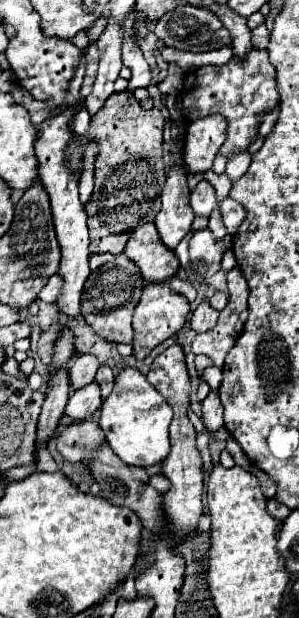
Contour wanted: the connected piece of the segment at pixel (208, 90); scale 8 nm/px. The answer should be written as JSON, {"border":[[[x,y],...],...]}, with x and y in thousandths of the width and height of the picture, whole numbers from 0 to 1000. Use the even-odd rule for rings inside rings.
{"border":[[[843,81],[816,97],[776,94],[749,107],[676,107],[642,123],[629,123],[615,146],[602,149],[622,191],[642,197],[656,191],[689,191],[709,184],[742,184],[763,194],[763,227],[736,239],[736,249],[776,256],[783,249],[829,239],[836,227],[856,220],[863,191],[890,178],[930,172],[923,149],[923,117],[896,97],[890,81]]]}

